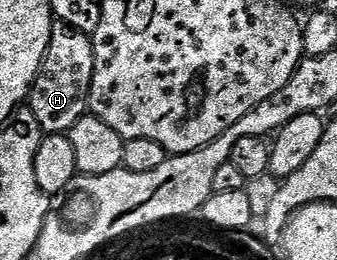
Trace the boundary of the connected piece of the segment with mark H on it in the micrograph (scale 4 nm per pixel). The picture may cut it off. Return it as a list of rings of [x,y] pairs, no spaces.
[[[55,23],[42,71],[30,87],[28,110],[46,134],[66,134],[87,115],[94,73],[94,42],[76,26]]]

